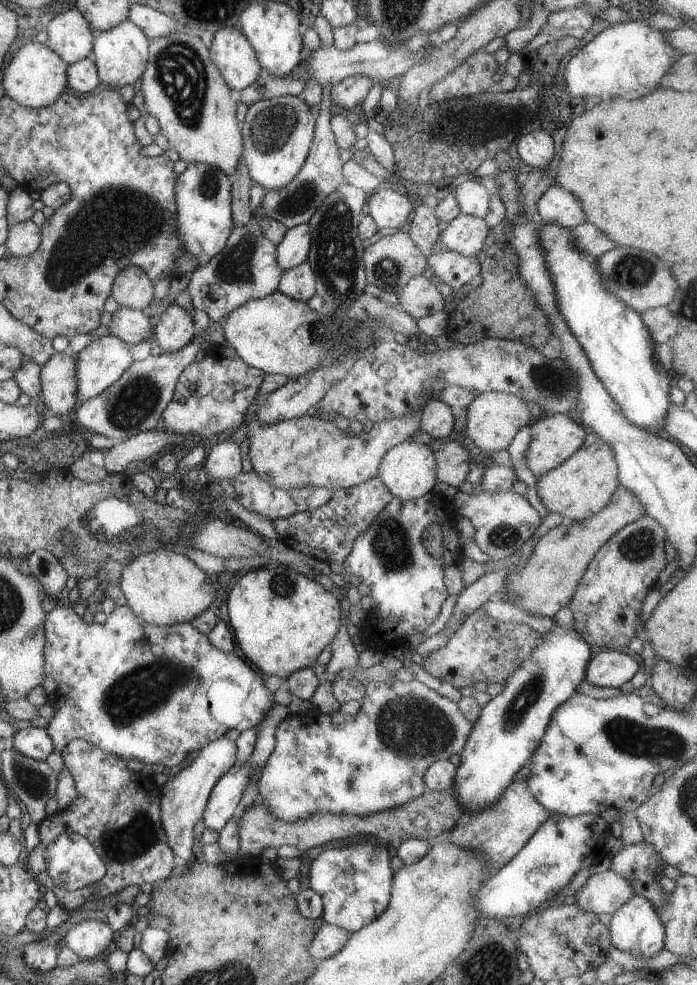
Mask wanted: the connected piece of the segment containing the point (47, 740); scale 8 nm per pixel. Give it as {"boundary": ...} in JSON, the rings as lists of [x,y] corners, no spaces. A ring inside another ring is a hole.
{"boundary":[[[34,726],[16,731],[8,747],[37,761],[46,761],[48,755],[56,749],[47,730]]]}

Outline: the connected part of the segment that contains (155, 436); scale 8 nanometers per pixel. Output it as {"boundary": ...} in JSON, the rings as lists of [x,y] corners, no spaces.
{"boundary":[[[166,428],[142,431],[105,450],[104,468],[109,473],[124,472],[128,464],[136,464],[140,460],[148,462],[150,456],[162,448],[172,450],[176,445],[188,443],[191,444],[190,436]]]}

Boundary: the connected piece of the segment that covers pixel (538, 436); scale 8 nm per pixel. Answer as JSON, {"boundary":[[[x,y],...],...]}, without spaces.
{"boundary":[[[565,413],[533,421],[530,427],[532,442],[527,452],[527,465],[537,477],[568,460],[589,433]]]}

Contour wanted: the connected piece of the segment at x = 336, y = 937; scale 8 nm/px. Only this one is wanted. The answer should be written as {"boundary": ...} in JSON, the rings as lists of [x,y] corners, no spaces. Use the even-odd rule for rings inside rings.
{"boundary":[[[322,922],[309,946],[310,954],[319,961],[338,954],[351,934],[341,926]]]}

